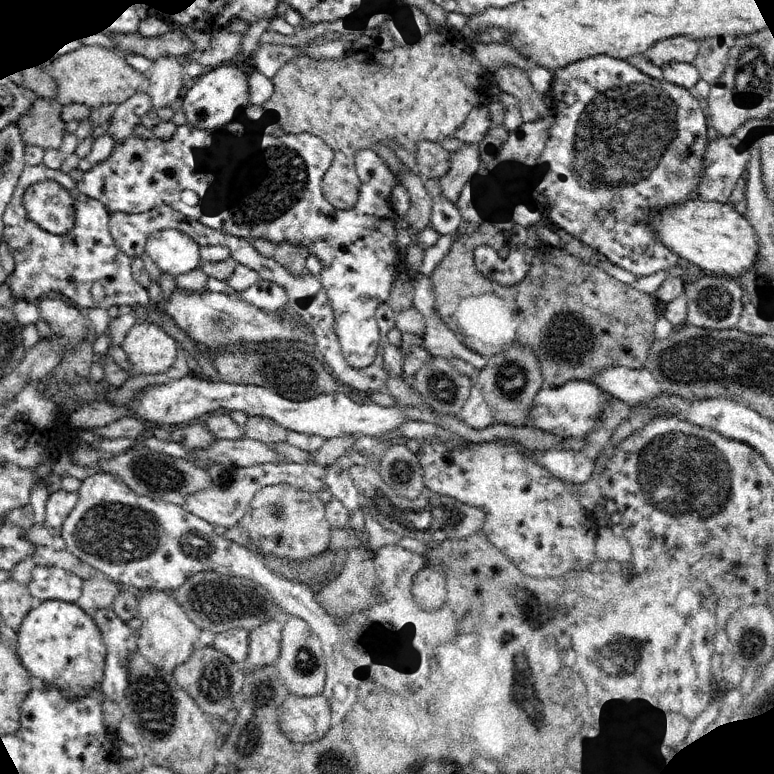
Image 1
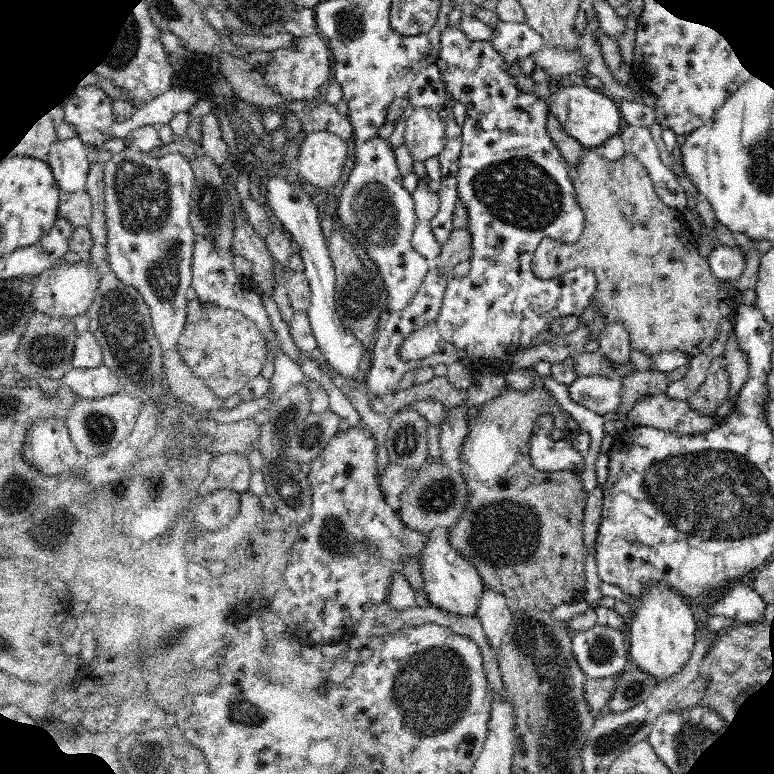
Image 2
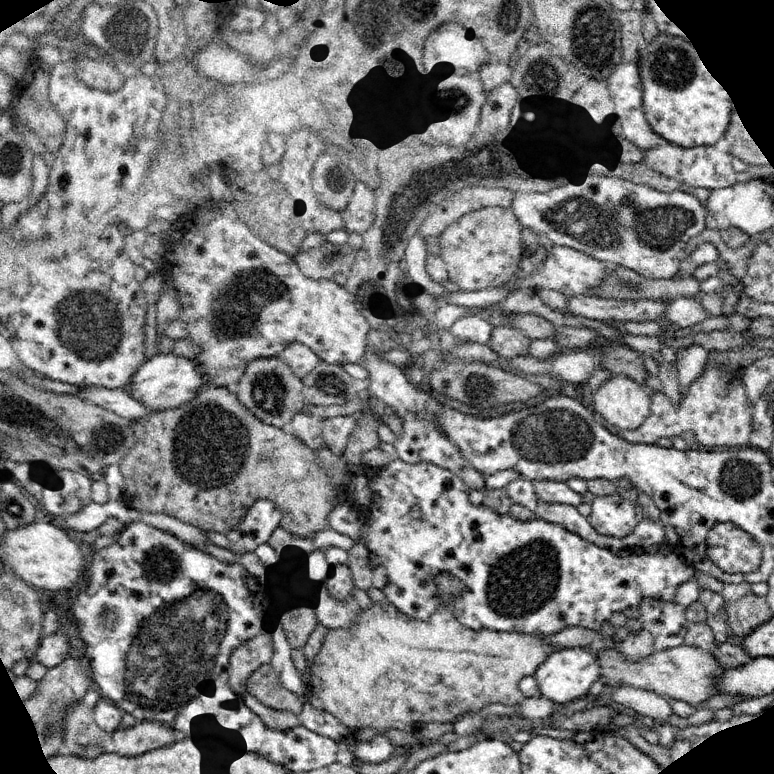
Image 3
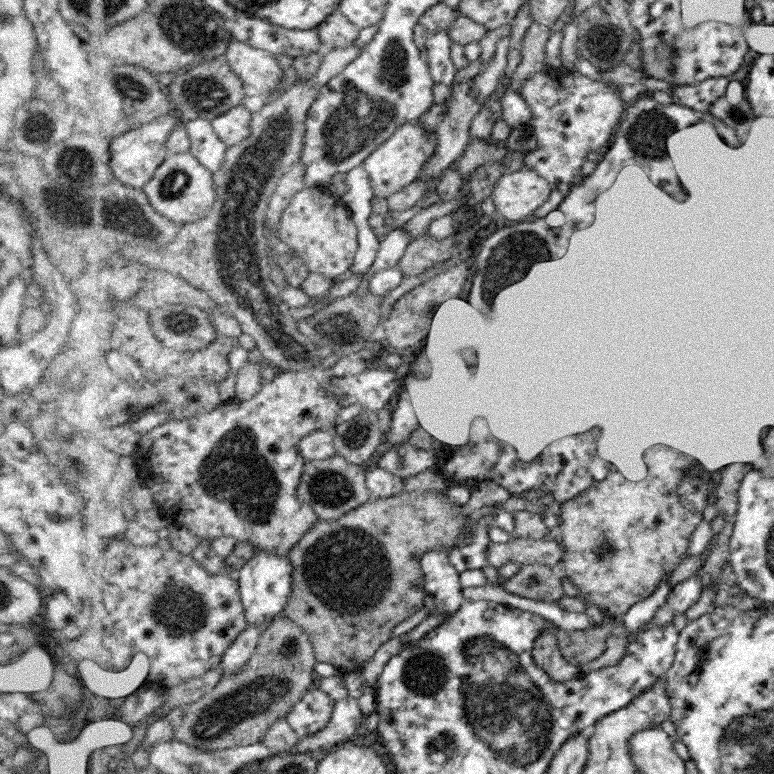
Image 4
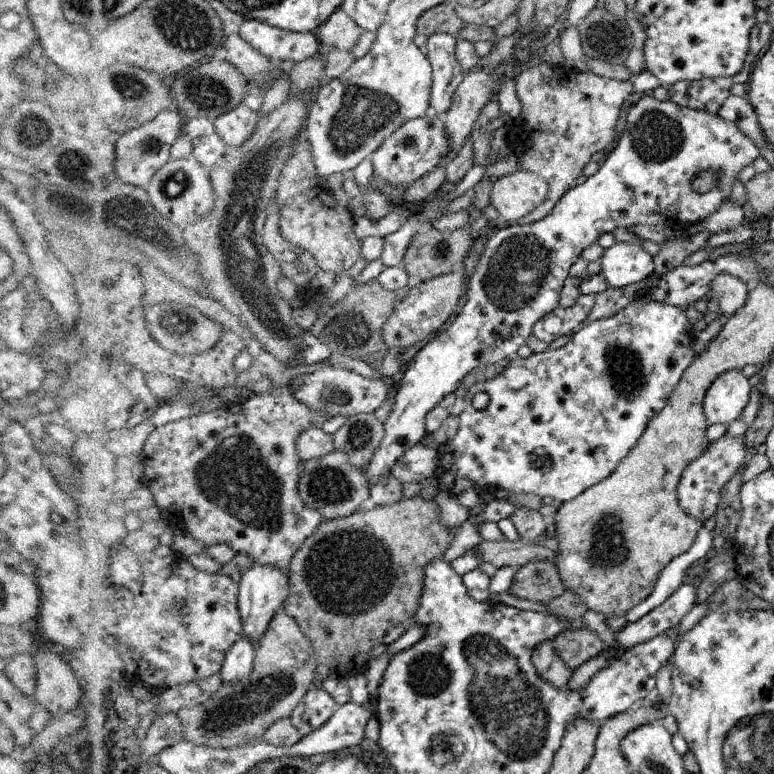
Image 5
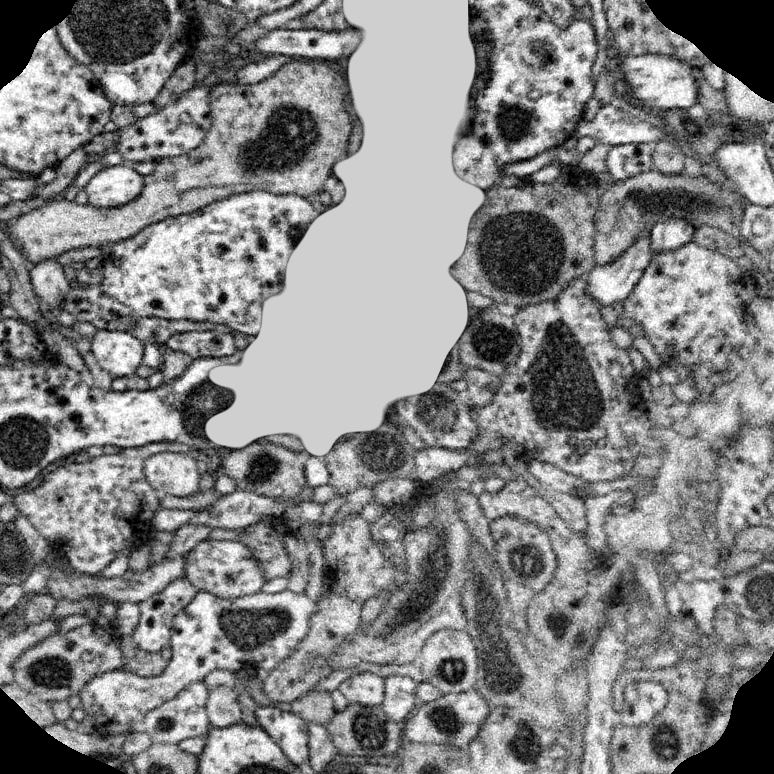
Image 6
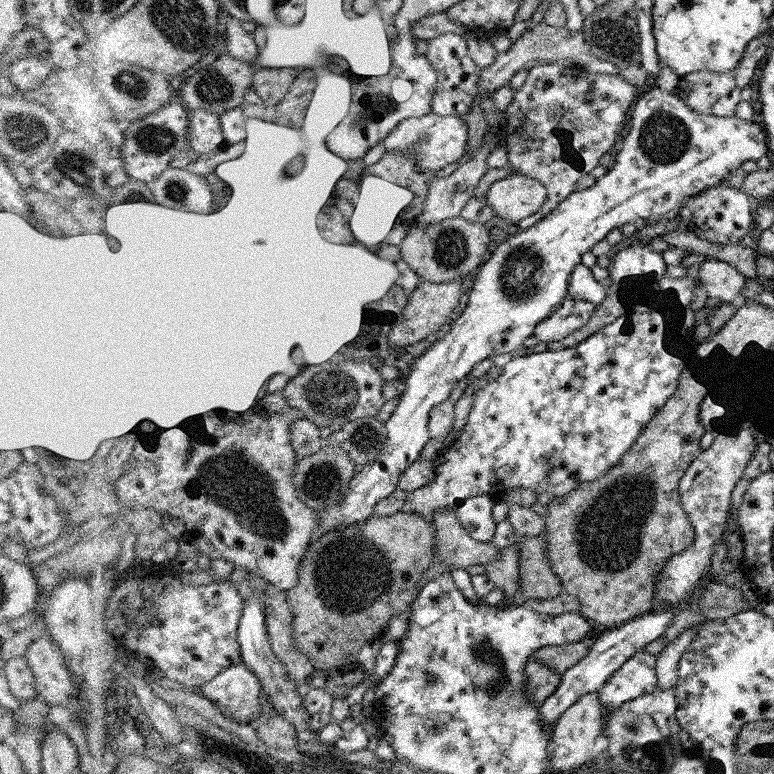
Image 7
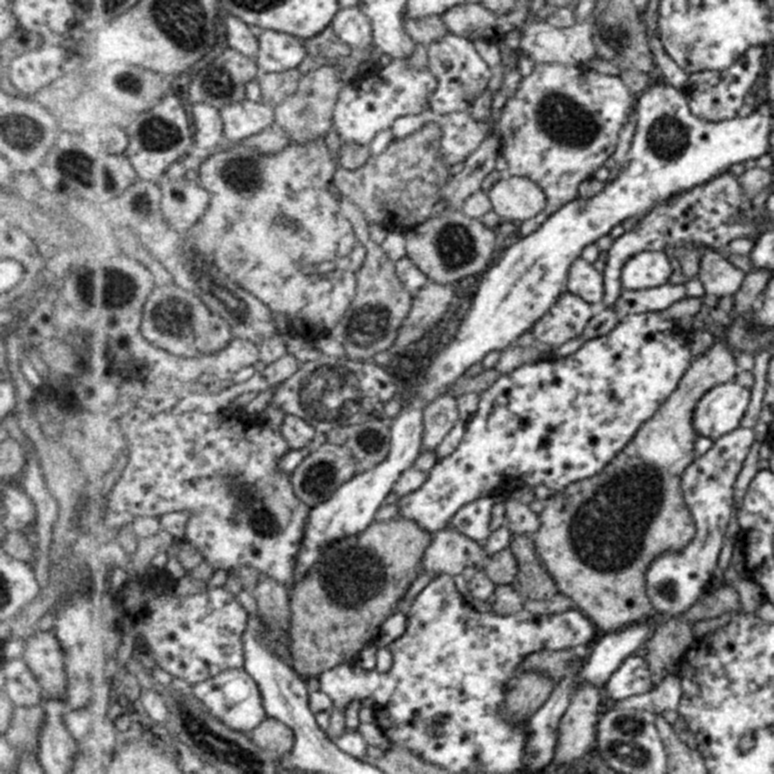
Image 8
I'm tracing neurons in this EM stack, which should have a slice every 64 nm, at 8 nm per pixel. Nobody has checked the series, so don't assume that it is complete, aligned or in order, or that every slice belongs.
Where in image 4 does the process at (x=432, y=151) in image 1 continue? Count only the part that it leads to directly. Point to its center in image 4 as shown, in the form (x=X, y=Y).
(x=520, y=551)

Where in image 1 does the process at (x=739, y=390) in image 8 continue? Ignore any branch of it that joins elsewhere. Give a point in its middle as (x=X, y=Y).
(x=220, y=94)

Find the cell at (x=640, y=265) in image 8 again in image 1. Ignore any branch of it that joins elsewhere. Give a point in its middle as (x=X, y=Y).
(x=171, y=249)

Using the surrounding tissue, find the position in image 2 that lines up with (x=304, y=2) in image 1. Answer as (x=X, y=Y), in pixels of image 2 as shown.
(x=702, y=152)

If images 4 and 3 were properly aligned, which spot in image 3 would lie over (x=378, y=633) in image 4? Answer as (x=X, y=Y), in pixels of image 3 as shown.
(x=172, y=507)

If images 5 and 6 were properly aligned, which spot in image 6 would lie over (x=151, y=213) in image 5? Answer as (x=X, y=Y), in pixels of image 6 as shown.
(x=486, y=663)

